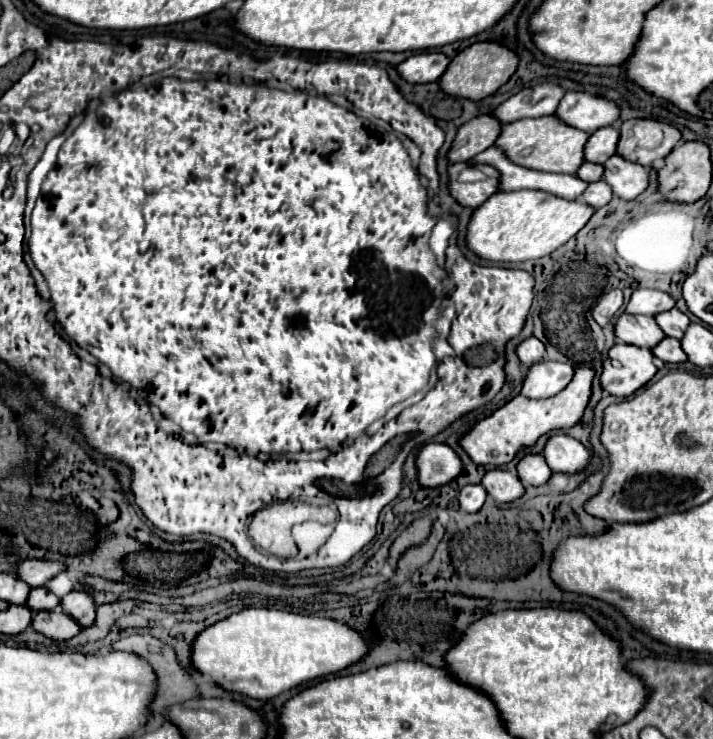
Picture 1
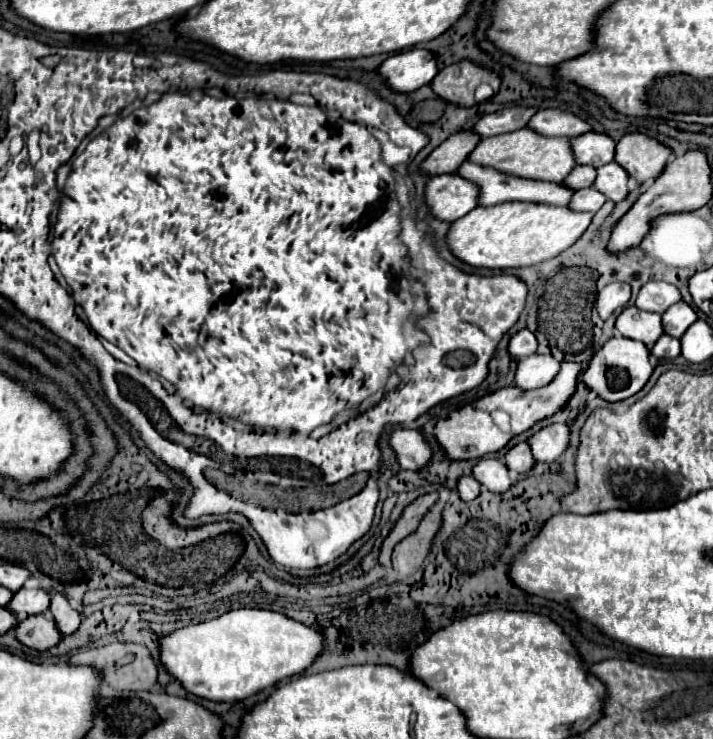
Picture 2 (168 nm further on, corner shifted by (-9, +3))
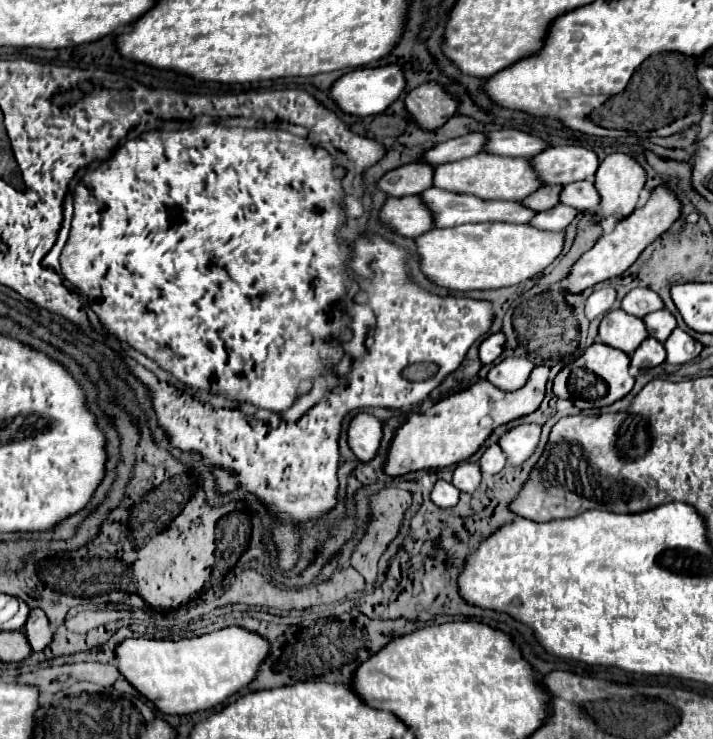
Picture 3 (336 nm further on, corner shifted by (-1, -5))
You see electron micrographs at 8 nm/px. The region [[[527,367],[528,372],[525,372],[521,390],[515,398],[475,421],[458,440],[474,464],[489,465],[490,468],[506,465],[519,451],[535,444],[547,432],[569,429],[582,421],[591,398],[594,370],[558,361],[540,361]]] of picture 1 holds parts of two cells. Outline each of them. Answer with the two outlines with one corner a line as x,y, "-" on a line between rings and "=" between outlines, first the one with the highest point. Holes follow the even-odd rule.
540,361
527,366
519,395
525,398
541,399
555,396
574,377
575,366
558,361
=
576,365
572,380
555,396
533,399
515,394
515,398
493,410
485,418
475,421
470,430
458,440
458,444
476,465
489,465
493,468
508,464
519,451
535,444
547,432
569,429
582,421
591,398
594,375
594,370

